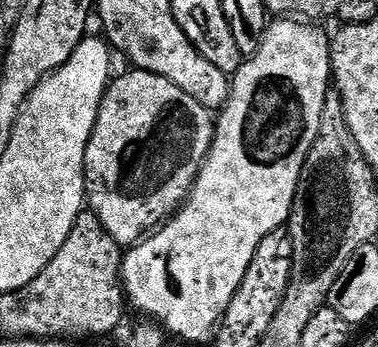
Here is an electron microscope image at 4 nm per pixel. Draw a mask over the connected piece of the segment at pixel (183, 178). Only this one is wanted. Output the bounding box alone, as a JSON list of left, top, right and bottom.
[85,69,215,245]

